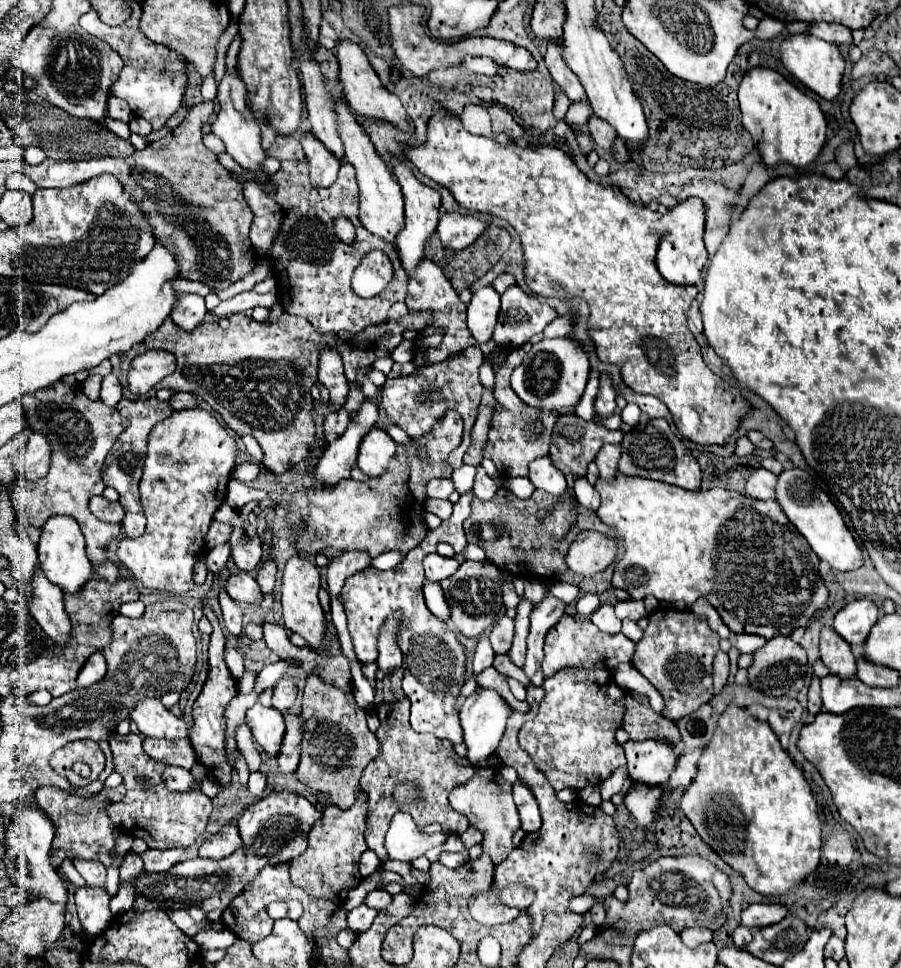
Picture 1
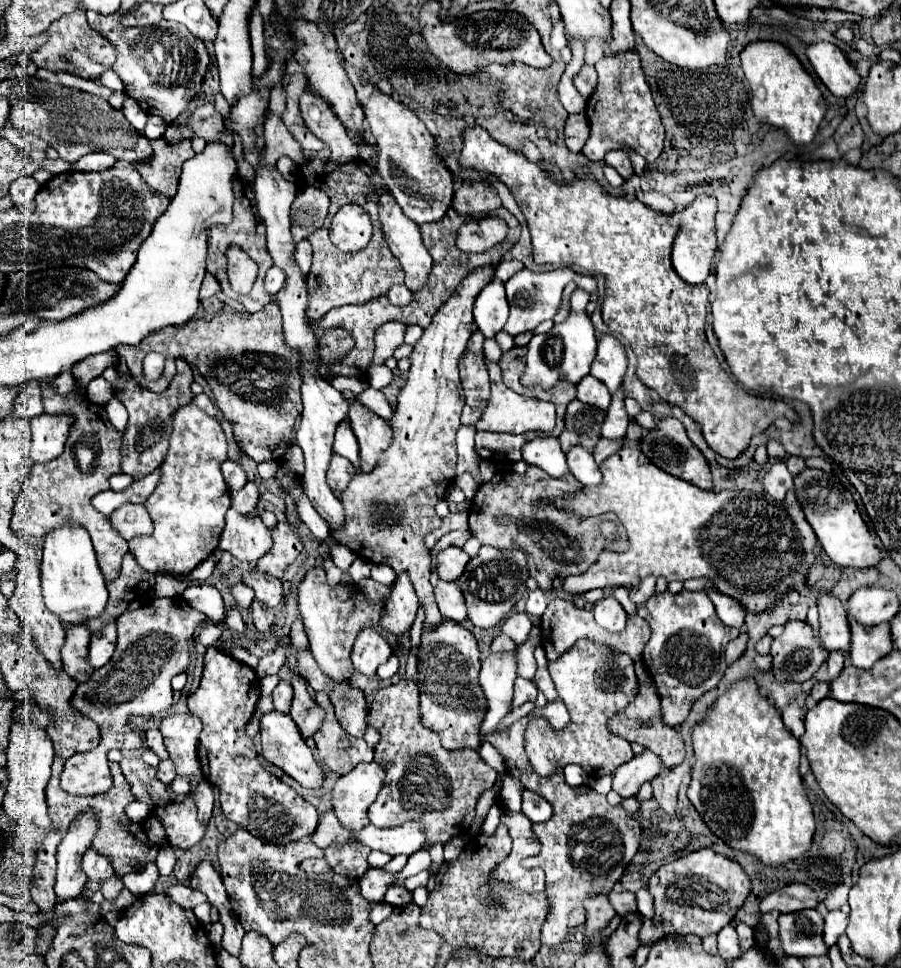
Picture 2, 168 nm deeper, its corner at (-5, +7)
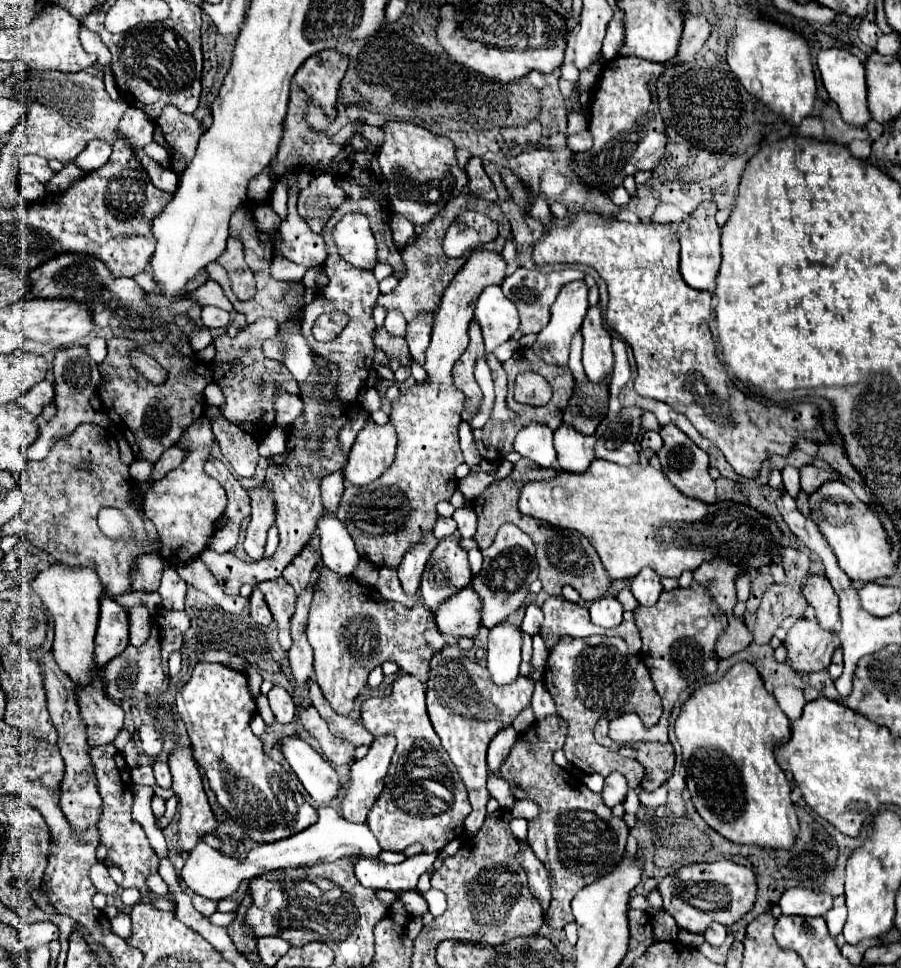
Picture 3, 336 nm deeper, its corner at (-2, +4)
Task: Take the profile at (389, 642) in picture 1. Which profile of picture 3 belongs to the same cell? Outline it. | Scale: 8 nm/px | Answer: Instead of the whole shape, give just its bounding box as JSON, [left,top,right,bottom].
[398,532,436,596]

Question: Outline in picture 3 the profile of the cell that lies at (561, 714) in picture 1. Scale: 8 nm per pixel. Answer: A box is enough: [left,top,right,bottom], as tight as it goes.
[542,638,662,788]

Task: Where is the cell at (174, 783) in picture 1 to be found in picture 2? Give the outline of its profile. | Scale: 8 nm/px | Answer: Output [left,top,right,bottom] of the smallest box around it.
[157,759,175,785]

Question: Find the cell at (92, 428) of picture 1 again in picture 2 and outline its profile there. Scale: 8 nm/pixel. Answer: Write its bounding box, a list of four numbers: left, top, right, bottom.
[11,383,127,581]

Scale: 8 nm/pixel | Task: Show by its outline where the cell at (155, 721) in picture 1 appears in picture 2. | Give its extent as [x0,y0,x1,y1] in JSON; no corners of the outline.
[159,715,205,793]

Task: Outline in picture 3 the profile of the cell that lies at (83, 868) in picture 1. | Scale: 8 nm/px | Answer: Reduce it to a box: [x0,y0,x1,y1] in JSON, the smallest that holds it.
[90,862,118,894]

